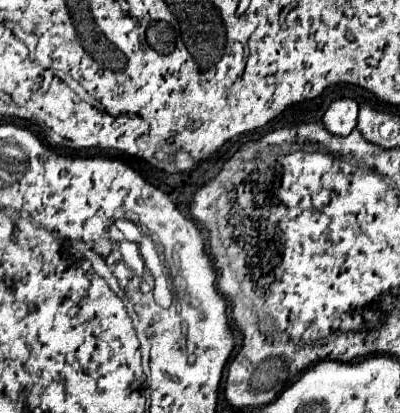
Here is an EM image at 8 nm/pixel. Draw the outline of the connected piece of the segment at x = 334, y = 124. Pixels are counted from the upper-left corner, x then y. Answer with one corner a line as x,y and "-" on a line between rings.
351,98
335,100
323,116
323,126
333,136
349,136
357,126
357,112
359,106
355,100

